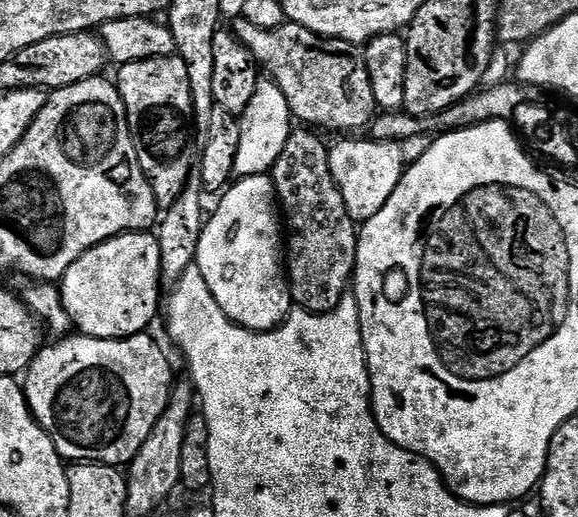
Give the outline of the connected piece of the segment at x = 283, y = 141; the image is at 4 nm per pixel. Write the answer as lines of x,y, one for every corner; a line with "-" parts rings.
262,77
251,96
251,104
247,104
245,111
239,115
239,121
239,152
235,156
233,178
269,174
295,129
295,119
289,110
287,96
283,96
283,88
279,88
272,78

